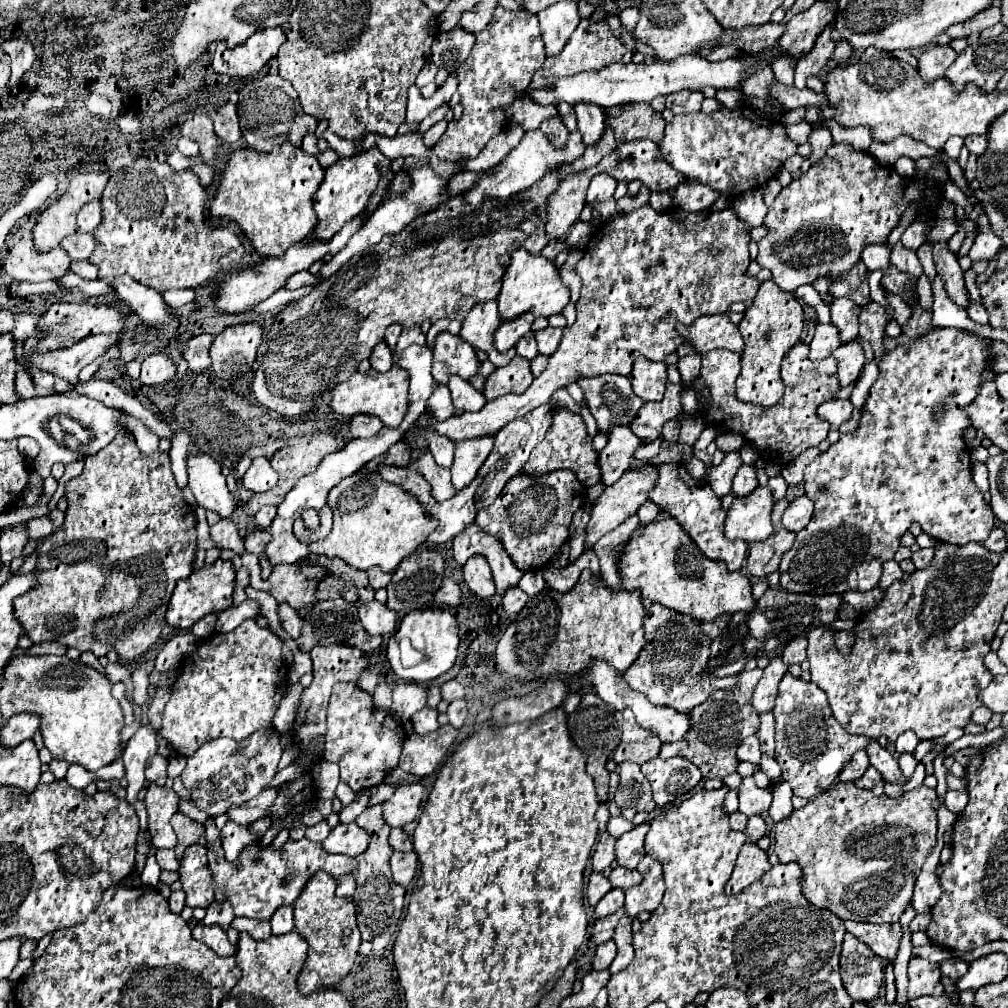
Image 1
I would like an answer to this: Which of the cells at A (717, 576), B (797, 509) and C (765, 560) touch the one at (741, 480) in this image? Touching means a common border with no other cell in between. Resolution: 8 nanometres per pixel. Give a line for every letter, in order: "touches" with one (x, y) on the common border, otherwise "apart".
A: apart
B: apart
C: apart

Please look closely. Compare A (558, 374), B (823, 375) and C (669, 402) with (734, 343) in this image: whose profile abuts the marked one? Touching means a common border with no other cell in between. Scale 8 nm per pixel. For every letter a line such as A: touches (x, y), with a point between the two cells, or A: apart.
A: touches (693, 323)
B: touches (718, 348)
C: apart

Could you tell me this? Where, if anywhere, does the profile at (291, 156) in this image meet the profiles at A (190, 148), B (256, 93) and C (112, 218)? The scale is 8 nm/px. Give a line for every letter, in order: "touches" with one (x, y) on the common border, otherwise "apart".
A: apart
B: touches (272, 148)
C: touches (208, 208)

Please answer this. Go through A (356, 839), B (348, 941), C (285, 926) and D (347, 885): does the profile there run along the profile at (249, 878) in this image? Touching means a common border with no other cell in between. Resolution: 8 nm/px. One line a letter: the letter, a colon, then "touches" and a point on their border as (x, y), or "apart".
A: touches (335, 853)
B: touches (310, 878)
C: touches (277, 909)
D: touches (344, 874)

